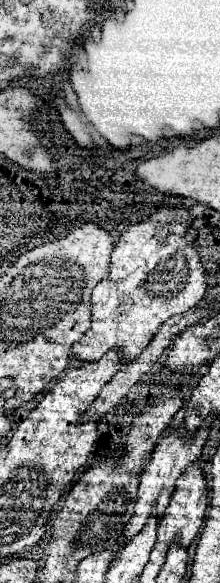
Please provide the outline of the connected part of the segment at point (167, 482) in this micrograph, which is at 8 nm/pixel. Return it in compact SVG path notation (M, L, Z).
M172 432L172 434L168 434L166 438L162 438L162 440L158 442L158 446L156 446L154 452L152 452L152 458L150 458L148 468L146 468L146 470L142 472L142 476L140 476L136 508L134 508L134 514L132 514L130 522L126 524L126 528L124 528L124 532L122 532L122 540L118 542L116 554L124 548L126 540L130 540L132 536L136 536L136 534L144 528L144 524L146 524L146 520L150 518L150 514L152 514L154 508L156 508L156 520L158 520L158 522L162 520L164 510L168 508L170 498L172 498L174 490L176 490L176 480L178 480L178 478L184 474L184 470L186 470L190 464L194 464L194 462L198 462L198 454L192 452L192 438L186 440L186 438L180 438L178 432Z

